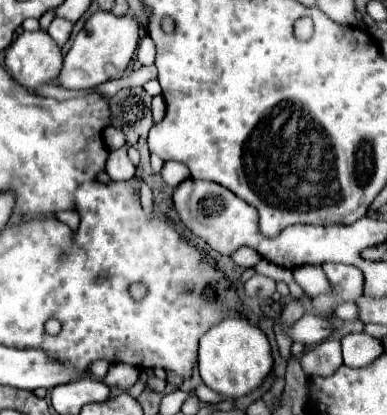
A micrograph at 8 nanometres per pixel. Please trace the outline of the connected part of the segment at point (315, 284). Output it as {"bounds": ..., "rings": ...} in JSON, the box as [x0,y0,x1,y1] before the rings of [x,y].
{"bounds":[294,266,332,298],"rings":[[[300,266],[294,270],[294,280],[304,288],[310,298],[332,292],[332,284],[324,276],[320,266]]]}

